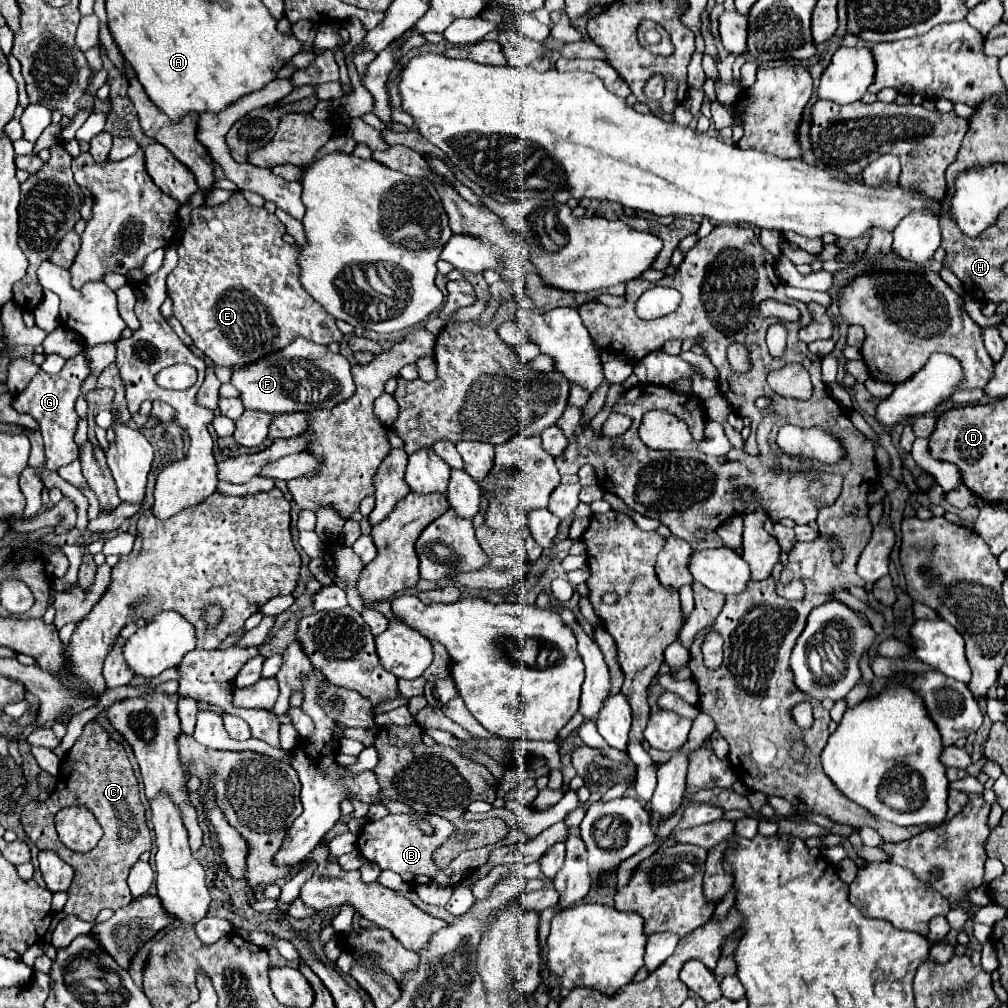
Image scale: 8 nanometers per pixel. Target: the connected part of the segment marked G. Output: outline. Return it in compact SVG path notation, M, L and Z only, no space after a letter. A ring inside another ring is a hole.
M81 350L79 354L71 356L65 362L61 372L47 374L41 370L39 374L35 374L33 380L29 382L29 386L13 398L11 406L17 412L25 412L25 414L33 416L39 424L39 430L45 440L45 468L47 470L57 470L79 458L79 449L73 440L79 416L76 410L73 410L73 406L75 406L81 386L89 374L91 374L91 368L87 364L87 356L85 356L85 350Z

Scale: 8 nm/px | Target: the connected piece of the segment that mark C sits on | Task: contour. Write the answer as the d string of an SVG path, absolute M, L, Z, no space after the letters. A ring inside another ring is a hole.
M89 722L85 724L83 734L77 738L75 746L63 758L61 772L52 793L45 802L29 802L21 812L21 824L39 850L53 850L61 860L73 866L75 880L71 882L69 900L63 910L67 916L75 914L93 924L103 908L117 910L133 900L127 886L129 870L139 860L139 856L153 846L145 820L145 808L139 798L137 776L123 746L117 744L97 722ZM67 806L89 808L103 826L103 838L93 850L71 852L59 840L53 818L57 810Z

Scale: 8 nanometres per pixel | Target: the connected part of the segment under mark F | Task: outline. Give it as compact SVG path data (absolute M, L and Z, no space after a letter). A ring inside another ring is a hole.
M305 338L293 340L287 348L279 350L277 354L271 354L269 358L263 358L261 362L255 362L253 366L245 366L245 370L233 370L231 384L241 392L243 406L253 406L255 410L273 410L275 414L285 412L313 412L317 408L333 408L355 392L355 382L351 376L351 366L341 354L333 354L327 346L315 344Z

